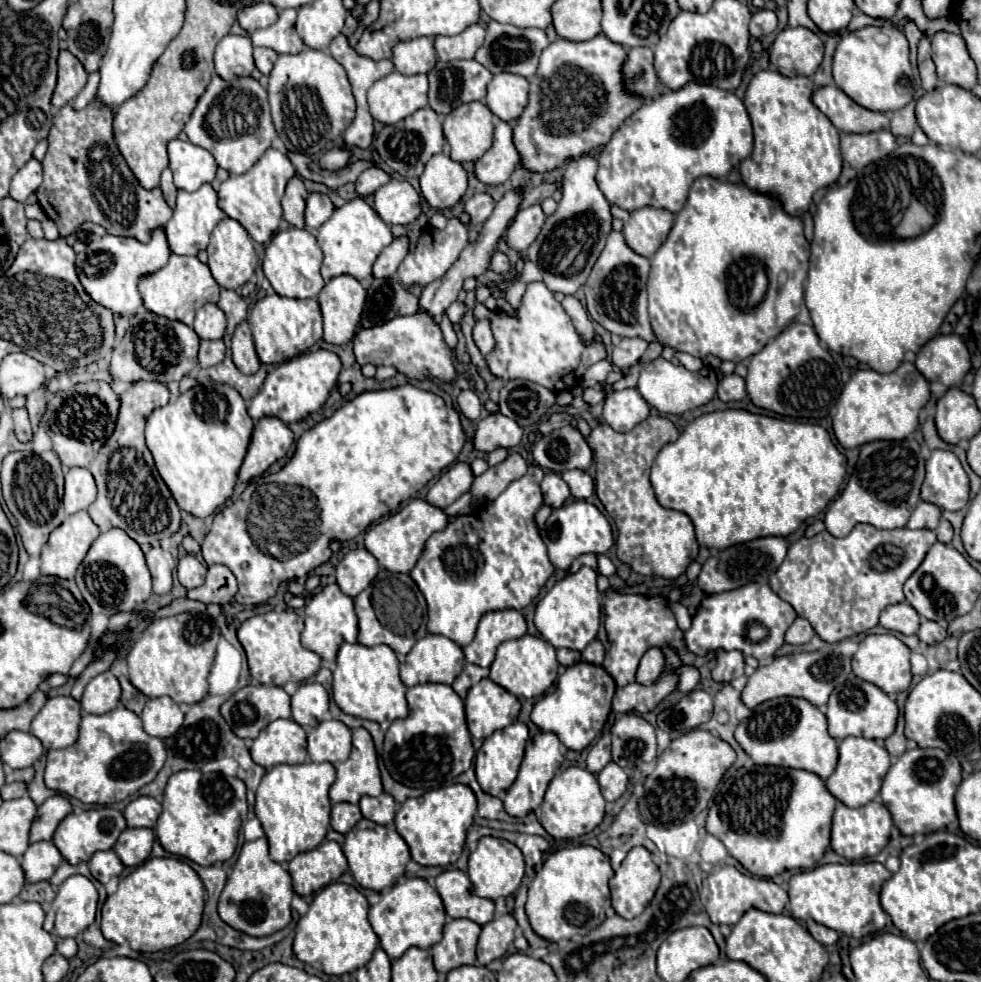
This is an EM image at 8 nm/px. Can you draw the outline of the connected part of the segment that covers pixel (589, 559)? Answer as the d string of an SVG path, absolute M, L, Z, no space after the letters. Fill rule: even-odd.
M584 554L584 556L578 556L578 558L574 560L574 564L570 566L568 572L576 572L578 566L590 566L592 570L598 570L598 560L596 560L596 558L598 558L596 554Z

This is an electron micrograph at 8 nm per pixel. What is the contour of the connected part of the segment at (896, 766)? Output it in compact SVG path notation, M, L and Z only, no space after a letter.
M914 748L896 758L896 762L890 766L882 782L880 798L882 804L890 810L892 820L902 834L930 834L946 828L956 820L954 794L960 780L962 766L956 756L946 754L944 750Z

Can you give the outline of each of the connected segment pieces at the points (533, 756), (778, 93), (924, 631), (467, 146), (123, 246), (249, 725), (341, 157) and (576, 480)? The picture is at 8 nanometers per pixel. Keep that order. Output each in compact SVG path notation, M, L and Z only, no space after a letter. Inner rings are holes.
M538 732L526 746L526 756L524 756L518 775L510 790L506 792L506 798L504 798L504 808L510 816L526 816L528 812L531 812L538 808L542 804L542 798L544 798L544 792L546 792L546 786L548 782L554 778L554 772L560 768L564 756L560 752L560 740L554 732Z
M760 70L754 74L746 88L744 104L750 114L752 126L754 126L754 150L752 154L740 162L740 174L748 188L762 192L762 194L774 194L780 198L784 210L792 216L802 216L810 204L816 190L824 188L826 184L832 184L838 180L842 170L842 156L840 156L840 142L838 142L838 130L834 124L812 104L812 94L816 86L806 76L794 76L788 78L780 74L778 70Z
M922 620L920 630L918 630L918 638L922 642L934 646L934 644L938 644L938 642L942 642L946 638L946 630L940 624L932 622L932 620Z
M484 102L460 104L444 118L450 156L456 162L476 162L492 146L494 114Z
M162 228L152 232L152 240L148 244L140 244L132 238L118 238L118 236L102 236L94 238L84 252L76 256L76 274L88 292L88 296L112 310L114 314L132 318L142 306L142 296L138 292L138 280L146 274L158 272L170 256L170 248L166 242L166 234Z
M252 684L234 692L220 712L236 736L256 738L272 720L290 718L290 696L280 686Z
M338 146L338 148L332 148L328 150L322 158L320 158L320 166L326 168L326 170L340 170L344 168L352 158L352 152L346 148L346 146Z
M566 470L562 474L562 478L566 480L566 484L570 488L570 494L574 498L586 500L586 498L592 496L592 492L594 492L594 480L590 478L588 472L584 472L584 470Z

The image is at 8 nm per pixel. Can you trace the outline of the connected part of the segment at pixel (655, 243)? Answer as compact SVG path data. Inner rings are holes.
M638 208L630 212L630 220L624 224L626 244L640 256L652 258L664 244L674 222L674 214L658 208Z

